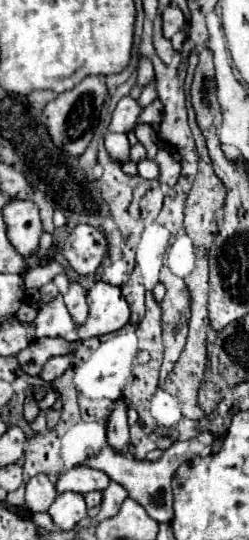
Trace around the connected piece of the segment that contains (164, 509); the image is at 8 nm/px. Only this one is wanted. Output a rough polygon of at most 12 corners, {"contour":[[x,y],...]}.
{"contour":[[210,431],[174,443],[156,461],[106,445],[82,465],[120,481],[152,519],[168,523],[174,471],[212,453]]}

